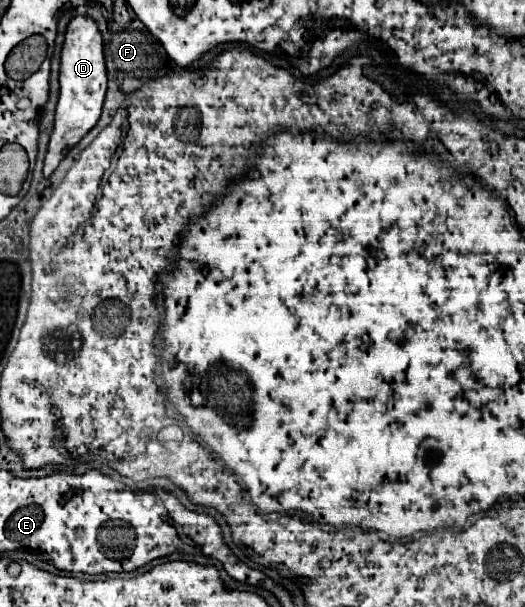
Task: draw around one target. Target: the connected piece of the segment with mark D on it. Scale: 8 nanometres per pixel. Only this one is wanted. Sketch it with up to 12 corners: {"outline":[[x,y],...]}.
{"outline":[[75,16],[61,52],[61,94],[43,174],[99,120],[103,36]]}

